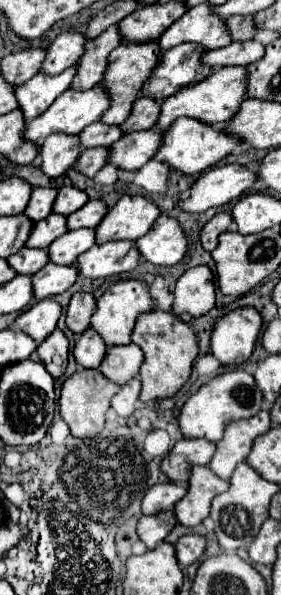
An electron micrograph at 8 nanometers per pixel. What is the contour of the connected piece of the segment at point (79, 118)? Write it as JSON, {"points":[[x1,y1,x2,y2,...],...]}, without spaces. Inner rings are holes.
{"points":[[96,84,94,88,82,90,82,92,74,92,74,88,68,88,66,92,62,92,54,104,38,118,34,118,30,122,30,126,26,126,26,140,30,138,32,142,40,142,46,136,54,134,54,132,66,132,66,134,78,134,82,132,82,128,86,128,88,124,96,122,98,116,102,116,102,112,106,112,106,108,110,108,110,96,106,96,106,88,102,88,102,84]]}

